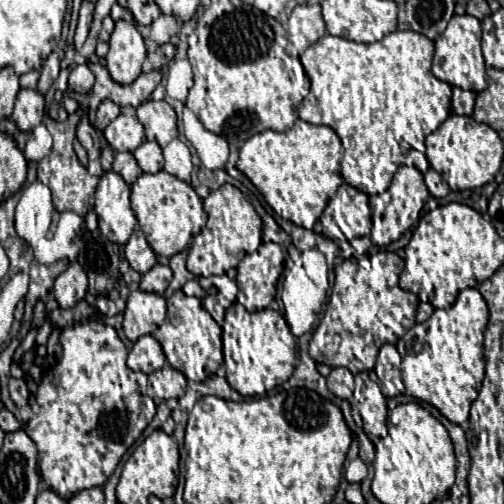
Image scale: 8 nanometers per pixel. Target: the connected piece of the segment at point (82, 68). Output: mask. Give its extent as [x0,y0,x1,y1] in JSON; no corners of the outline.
[69,63,95,95]

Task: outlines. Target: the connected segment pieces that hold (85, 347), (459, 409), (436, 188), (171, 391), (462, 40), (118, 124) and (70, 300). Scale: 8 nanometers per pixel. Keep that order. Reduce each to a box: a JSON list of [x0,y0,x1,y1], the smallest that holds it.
[[25,317,155,499],[397,289,487,427],[423,169,449,199],[149,365,187,400],[433,15,487,93],[103,113,145,151],[53,261,87,307]]

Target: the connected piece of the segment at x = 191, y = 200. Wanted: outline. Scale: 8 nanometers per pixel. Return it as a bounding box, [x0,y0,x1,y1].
[131,171,207,257]

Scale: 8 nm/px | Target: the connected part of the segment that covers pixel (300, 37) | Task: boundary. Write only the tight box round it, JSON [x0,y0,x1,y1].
[287,5,327,58]

